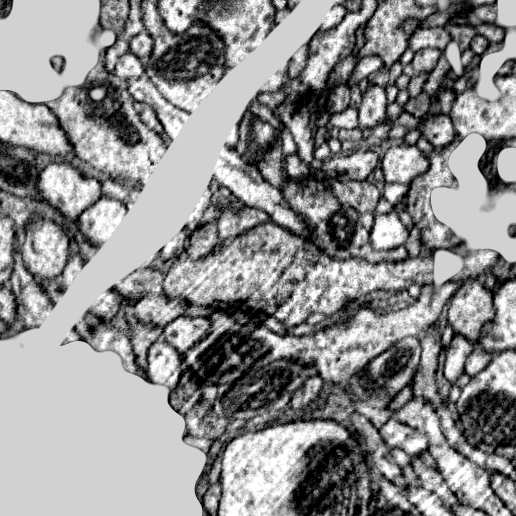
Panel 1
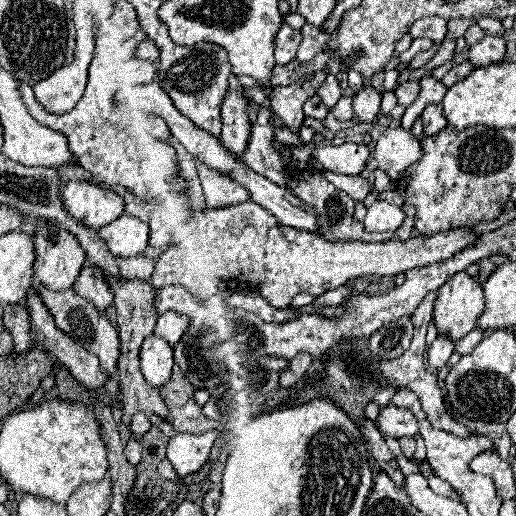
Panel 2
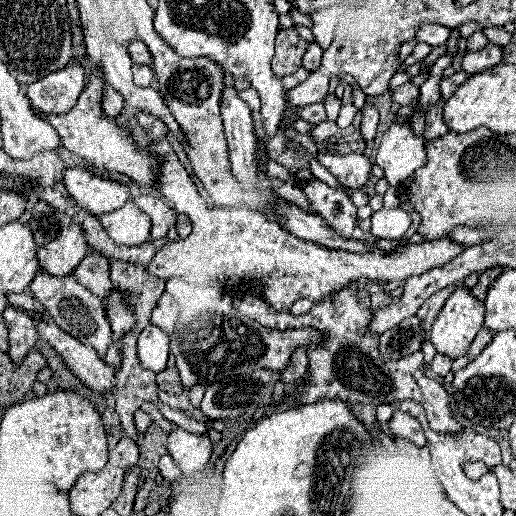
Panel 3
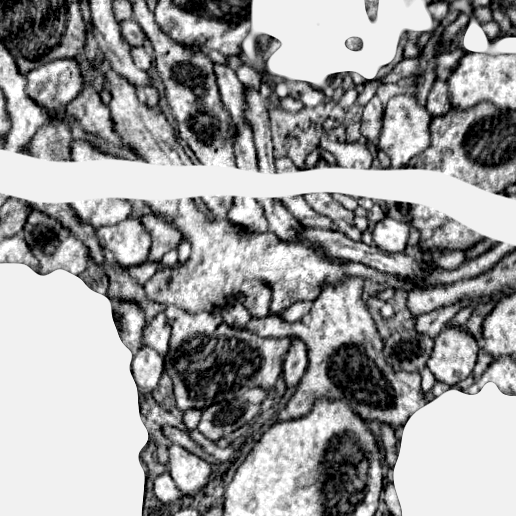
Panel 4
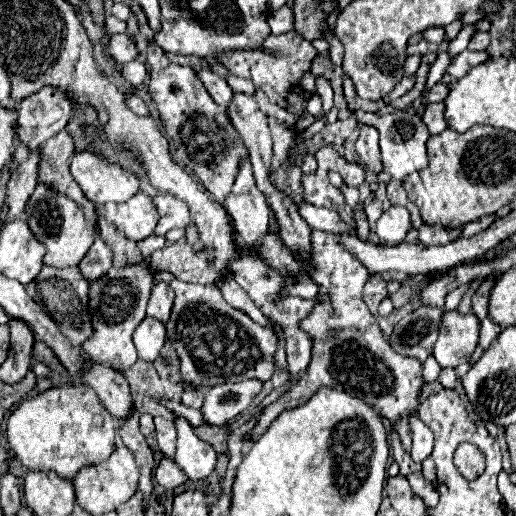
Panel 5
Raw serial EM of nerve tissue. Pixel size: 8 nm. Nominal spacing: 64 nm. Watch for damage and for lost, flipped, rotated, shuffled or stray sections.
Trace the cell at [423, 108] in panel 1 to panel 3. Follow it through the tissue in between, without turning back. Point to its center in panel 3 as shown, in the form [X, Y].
[409, 93]

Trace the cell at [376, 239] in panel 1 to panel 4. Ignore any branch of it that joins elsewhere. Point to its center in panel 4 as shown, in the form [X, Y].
[391, 235]

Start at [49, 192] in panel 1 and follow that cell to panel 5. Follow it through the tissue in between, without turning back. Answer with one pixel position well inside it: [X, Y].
[103, 183]

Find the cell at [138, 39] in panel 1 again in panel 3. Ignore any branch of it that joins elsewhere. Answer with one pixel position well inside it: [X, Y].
[139, 53]

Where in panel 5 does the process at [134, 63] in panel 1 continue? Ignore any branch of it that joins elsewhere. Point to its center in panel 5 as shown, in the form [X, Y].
[135, 73]

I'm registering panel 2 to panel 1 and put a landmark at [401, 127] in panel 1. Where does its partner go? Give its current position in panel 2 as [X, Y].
[394, 116]

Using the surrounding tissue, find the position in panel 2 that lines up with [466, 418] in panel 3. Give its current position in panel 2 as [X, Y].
[464, 412]

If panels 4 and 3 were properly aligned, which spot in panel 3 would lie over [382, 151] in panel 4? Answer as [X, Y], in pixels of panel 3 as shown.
[380, 167]

